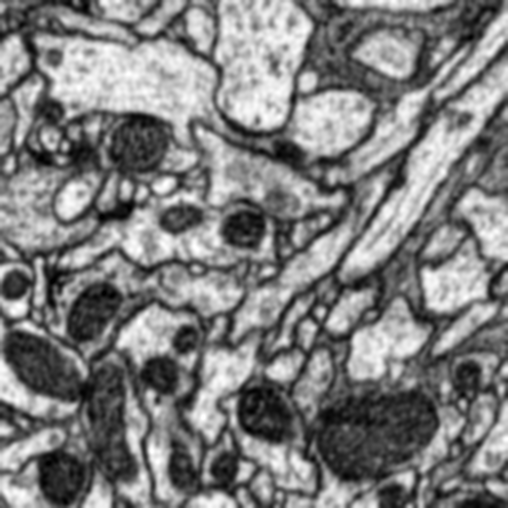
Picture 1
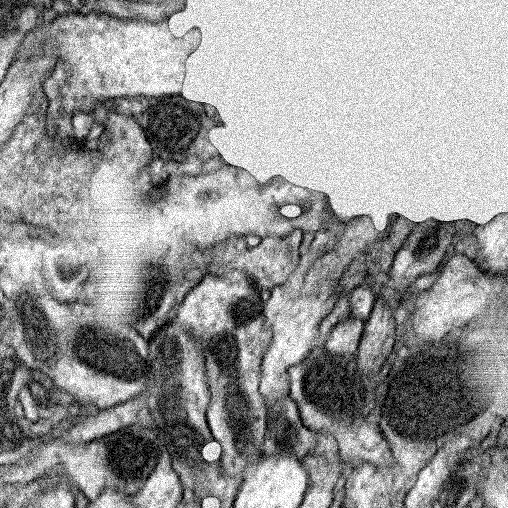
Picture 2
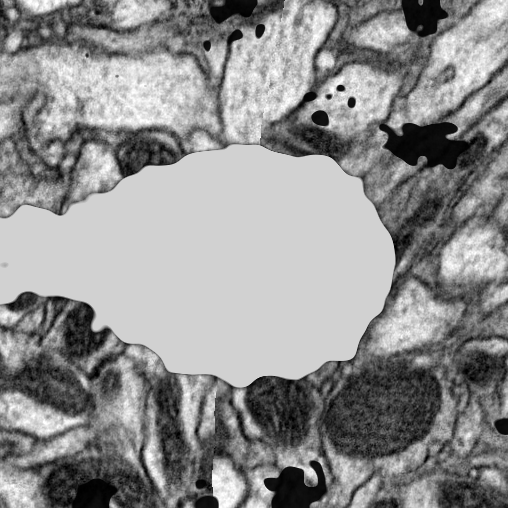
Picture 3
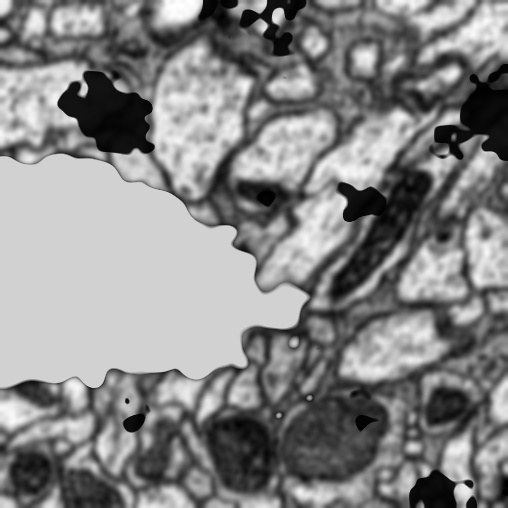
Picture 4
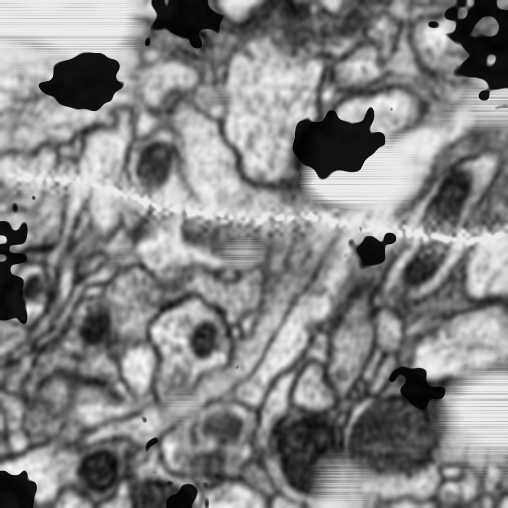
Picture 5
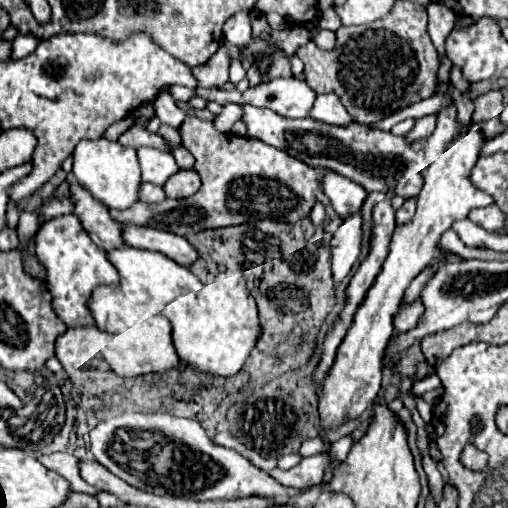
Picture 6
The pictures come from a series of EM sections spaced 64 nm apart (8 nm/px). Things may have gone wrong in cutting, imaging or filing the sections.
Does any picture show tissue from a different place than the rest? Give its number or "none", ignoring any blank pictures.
6

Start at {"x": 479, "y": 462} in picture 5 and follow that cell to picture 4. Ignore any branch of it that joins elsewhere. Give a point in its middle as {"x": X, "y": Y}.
{"x": 413, "y": 450}

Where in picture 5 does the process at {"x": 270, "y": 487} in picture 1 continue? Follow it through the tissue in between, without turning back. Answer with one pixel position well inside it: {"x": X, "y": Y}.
{"x": 253, "y": 474}

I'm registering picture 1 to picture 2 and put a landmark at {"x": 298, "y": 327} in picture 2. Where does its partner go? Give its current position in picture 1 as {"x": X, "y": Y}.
{"x": 240, "y": 357}

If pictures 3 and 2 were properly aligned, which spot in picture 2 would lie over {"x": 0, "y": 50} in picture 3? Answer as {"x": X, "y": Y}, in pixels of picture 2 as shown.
{"x": 16, "y": 28}

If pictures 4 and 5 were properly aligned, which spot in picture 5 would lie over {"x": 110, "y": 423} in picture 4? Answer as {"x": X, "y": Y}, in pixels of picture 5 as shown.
{"x": 176, "y": 422}

